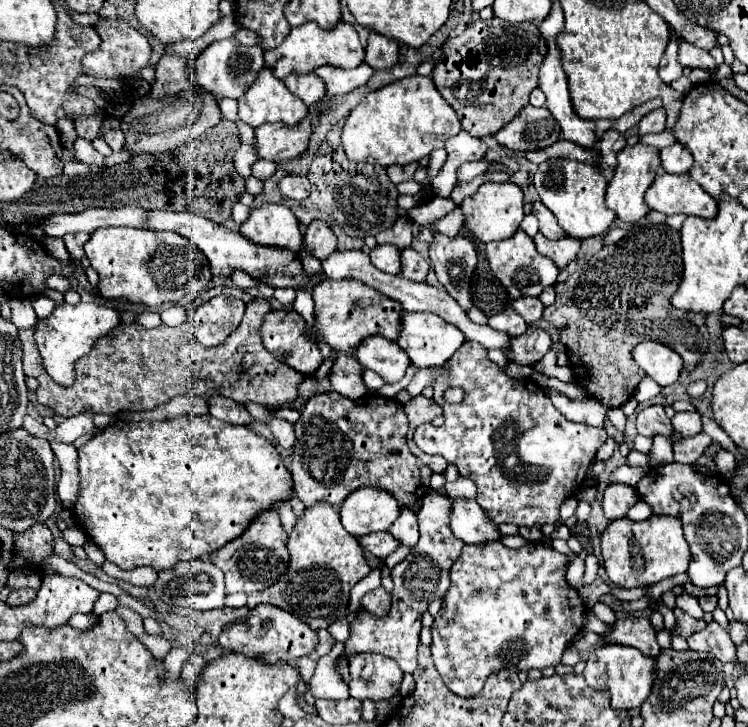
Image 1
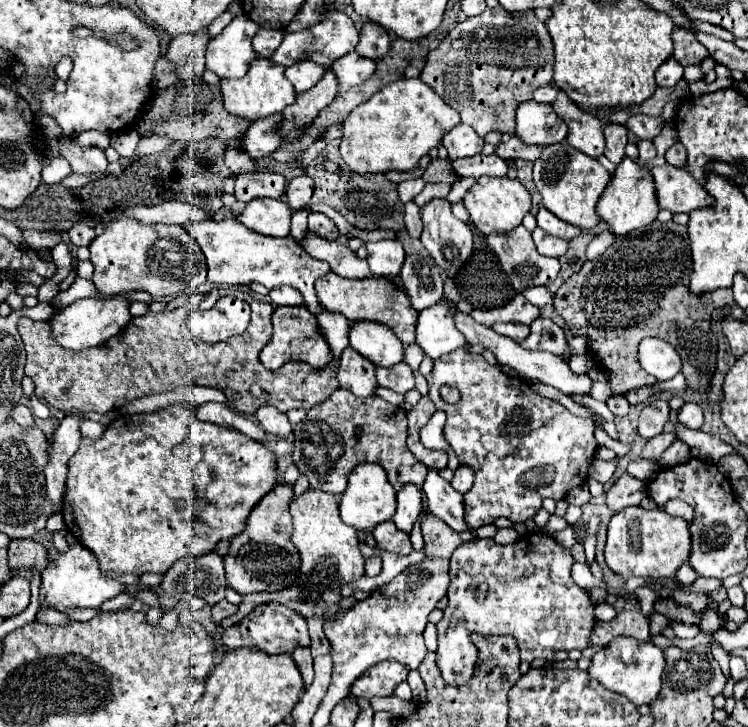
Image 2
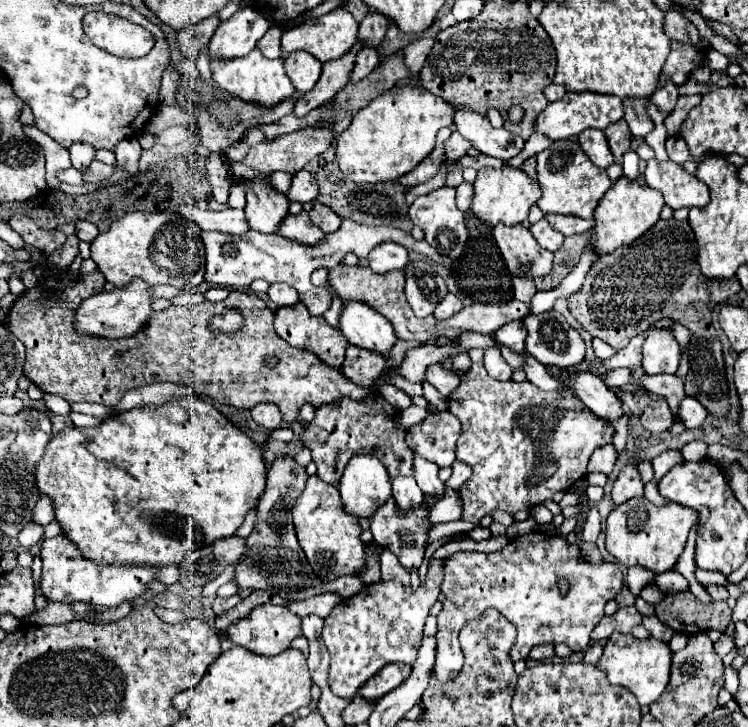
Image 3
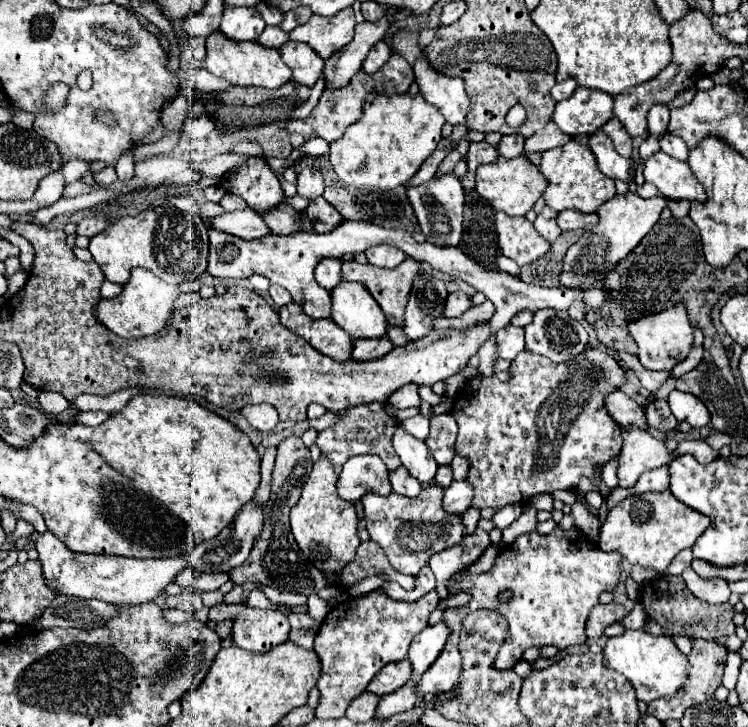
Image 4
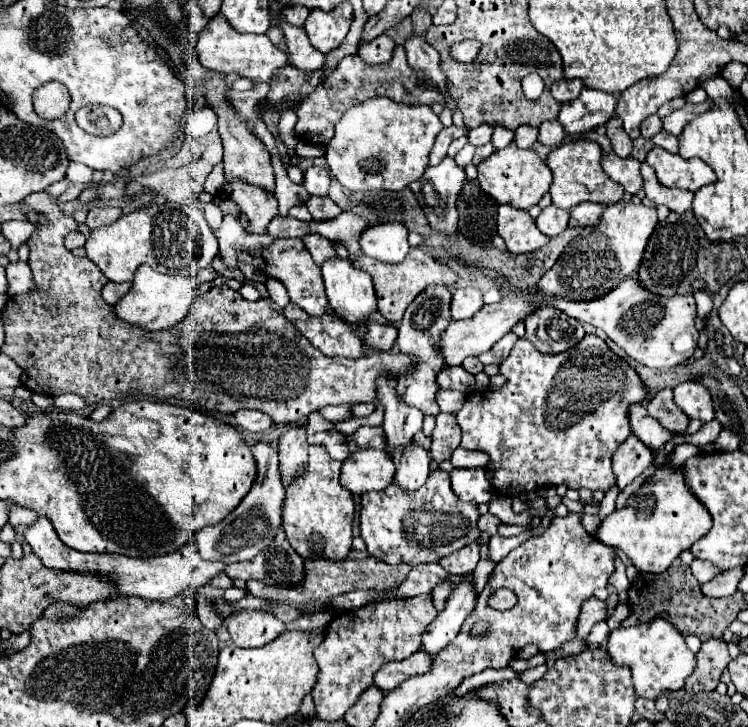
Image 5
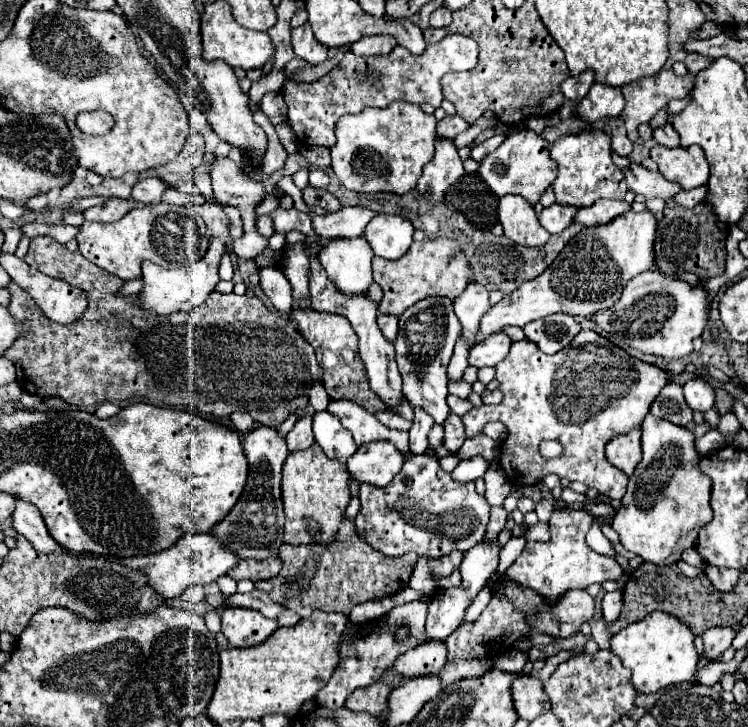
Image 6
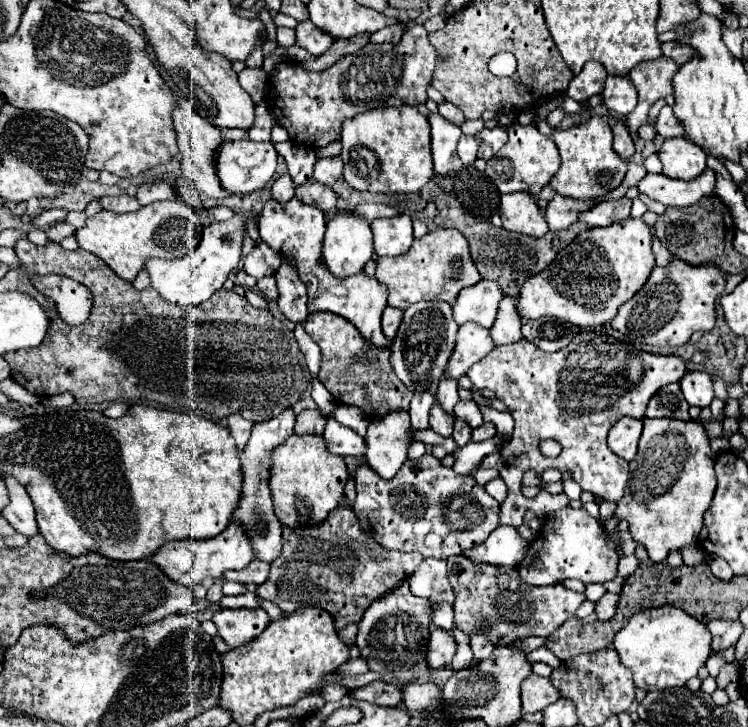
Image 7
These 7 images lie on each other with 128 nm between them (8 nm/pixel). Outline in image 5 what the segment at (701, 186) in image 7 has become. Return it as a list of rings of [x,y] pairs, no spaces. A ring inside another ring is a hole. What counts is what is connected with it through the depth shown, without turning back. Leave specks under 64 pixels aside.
[[[602,150],[602,168],[614,182],[624,186],[626,192],[636,194],[642,188],[640,162],[636,158],[620,158],[614,152]]]

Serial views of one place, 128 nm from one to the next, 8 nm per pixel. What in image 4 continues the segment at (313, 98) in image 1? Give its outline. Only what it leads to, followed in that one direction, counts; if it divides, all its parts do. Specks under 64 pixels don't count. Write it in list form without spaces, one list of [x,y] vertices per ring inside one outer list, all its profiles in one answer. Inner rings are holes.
[[[286,42],[280,48],[280,56],[284,64],[292,70],[292,80],[296,80],[302,86],[312,88],[322,76],[324,60],[320,60],[320,56],[316,56],[316,52],[308,48],[308,44]]]

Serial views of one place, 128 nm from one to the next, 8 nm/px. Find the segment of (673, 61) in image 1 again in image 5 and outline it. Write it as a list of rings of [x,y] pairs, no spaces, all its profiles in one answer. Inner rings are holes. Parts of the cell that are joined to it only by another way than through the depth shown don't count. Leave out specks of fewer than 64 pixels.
[[[658,114],[648,116],[648,120],[644,120],[644,124],[640,126],[640,130],[642,130],[644,138],[652,138],[654,134],[658,134],[662,130],[662,120],[658,118]]]

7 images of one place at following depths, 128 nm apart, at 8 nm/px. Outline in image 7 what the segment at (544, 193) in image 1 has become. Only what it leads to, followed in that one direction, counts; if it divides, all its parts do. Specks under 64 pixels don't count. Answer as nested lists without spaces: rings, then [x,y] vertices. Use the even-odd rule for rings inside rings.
[[[592,116],[588,122],[568,128],[568,130],[550,128],[544,120],[540,120],[536,124],[536,128],[554,140],[554,144],[558,146],[560,158],[562,158],[562,166],[550,182],[550,186],[556,190],[556,194],[586,202],[596,196],[604,196],[604,194],[612,192],[624,180],[626,162],[620,160],[620,156],[616,156],[612,152],[612,130],[600,116]]]

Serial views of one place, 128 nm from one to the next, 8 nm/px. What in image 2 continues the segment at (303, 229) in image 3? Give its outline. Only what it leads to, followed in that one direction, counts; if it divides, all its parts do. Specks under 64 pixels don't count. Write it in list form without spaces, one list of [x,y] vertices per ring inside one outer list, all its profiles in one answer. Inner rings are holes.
[[[308,232],[306,240],[302,240],[302,248],[316,260],[328,262],[330,270],[342,278],[372,278],[366,258],[358,258],[346,244],[334,240],[320,240],[320,236],[312,236]]]

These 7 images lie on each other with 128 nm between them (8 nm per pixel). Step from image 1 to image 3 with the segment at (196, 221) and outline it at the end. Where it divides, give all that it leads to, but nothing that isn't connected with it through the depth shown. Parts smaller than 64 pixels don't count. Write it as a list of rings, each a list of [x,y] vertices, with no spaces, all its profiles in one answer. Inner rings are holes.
[[[342,220],[342,226],[328,234],[328,240],[324,240],[324,244],[316,244],[316,248],[308,248],[304,244],[296,244],[294,240],[288,240],[280,234],[262,234],[256,230],[248,230],[244,234],[232,236],[232,234],[224,234],[224,232],[200,232],[202,242],[204,242],[204,250],[206,250],[206,282],[210,282],[212,286],[222,286],[222,288],[244,288],[250,286],[252,280],[266,280],[268,284],[274,282],[286,282],[292,288],[298,290],[300,294],[300,302],[308,308],[308,312],[312,316],[322,316],[330,304],[332,304],[332,296],[326,288],[316,288],[310,282],[310,276],[314,270],[318,268],[334,268],[342,262],[342,258],[348,252],[354,252],[358,258],[368,256],[368,252],[380,244],[380,242],[396,242],[402,244],[408,250],[418,250],[424,256],[432,258],[438,264],[444,266],[452,266],[452,260],[448,260],[446,256],[440,256],[438,252],[432,252],[432,248],[428,248],[426,240],[416,242],[410,234],[392,228],[392,226],[364,226],[364,224],[356,224],[352,220]]]

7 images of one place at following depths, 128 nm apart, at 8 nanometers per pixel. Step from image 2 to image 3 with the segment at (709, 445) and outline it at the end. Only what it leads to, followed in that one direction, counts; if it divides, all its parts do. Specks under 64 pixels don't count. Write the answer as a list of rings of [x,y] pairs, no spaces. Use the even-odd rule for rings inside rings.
[[[676,374],[644,376],[642,382],[640,382],[640,386],[644,386],[650,392],[660,392],[666,398],[666,402],[668,402],[672,414],[674,414],[674,422],[678,422],[678,416],[676,414],[678,414],[678,408],[680,408],[682,398],[686,394],[684,394],[684,382]]]

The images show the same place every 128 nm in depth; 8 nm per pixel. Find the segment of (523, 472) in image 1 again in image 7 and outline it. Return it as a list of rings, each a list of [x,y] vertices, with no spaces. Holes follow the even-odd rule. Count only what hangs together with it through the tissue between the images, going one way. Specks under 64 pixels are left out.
[[[582,330],[574,336],[574,340],[558,350],[558,352],[542,352],[528,340],[520,340],[508,346],[498,346],[496,352],[490,352],[488,358],[474,364],[468,372],[468,378],[476,388],[492,390],[508,408],[514,418],[514,432],[508,442],[502,446],[500,454],[506,466],[516,466],[522,472],[534,470],[544,472],[546,468],[558,468],[560,472],[570,472],[570,478],[582,486],[582,490],[592,492],[594,496],[610,502],[618,502],[624,496],[624,488],[628,484],[628,462],[620,460],[606,444],[608,430],[624,416],[644,418],[648,400],[666,384],[680,382],[686,374],[686,362],[678,356],[656,356],[648,352],[630,350],[624,352],[624,342],[604,334],[604,332],[588,332]],[[568,362],[618,362],[612,366],[602,366],[598,370],[574,370],[568,368]],[[546,438],[558,440],[562,444],[562,454],[558,458],[546,458],[540,454],[538,444]]]

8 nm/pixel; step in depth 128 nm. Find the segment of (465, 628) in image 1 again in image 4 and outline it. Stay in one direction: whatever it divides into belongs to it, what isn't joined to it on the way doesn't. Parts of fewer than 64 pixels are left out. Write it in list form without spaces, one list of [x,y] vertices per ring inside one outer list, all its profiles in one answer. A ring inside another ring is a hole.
[[[556,526],[550,534],[540,536],[538,532],[528,532],[516,538],[508,548],[504,548],[490,570],[482,574],[468,574],[468,566],[458,570],[448,582],[450,592],[468,592],[470,602],[466,606],[448,608],[442,616],[444,624],[450,628],[448,642],[436,662],[428,668],[428,672],[420,680],[418,694],[424,696],[428,692],[442,694],[448,692],[456,678],[460,678],[460,652],[458,652],[458,634],[462,620],[480,608],[492,608],[506,616],[510,624],[508,638],[500,648],[500,670],[514,668],[514,664],[522,658],[524,650],[530,646],[558,646],[560,650],[584,644],[586,642],[586,620],[590,610],[598,604],[602,592],[614,592],[620,582],[620,560],[618,552],[604,552],[590,543],[586,536],[576,529],[567,531]],[[510,590],[512,598],[508,602],[500,602],[500,592]]]

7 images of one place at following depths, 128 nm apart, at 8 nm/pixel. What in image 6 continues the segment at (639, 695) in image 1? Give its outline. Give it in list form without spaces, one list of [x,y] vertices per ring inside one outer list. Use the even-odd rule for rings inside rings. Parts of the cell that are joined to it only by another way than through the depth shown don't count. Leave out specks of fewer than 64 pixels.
[[[652,612],[638,624],[630,624],[610,638],[610,650],[632,670],[632,686],[636,692],[652,694],[668,686],[688,682],[694,676],[698,652],[694,648],[694,636],[686,624],[680,624],[666,612]]]

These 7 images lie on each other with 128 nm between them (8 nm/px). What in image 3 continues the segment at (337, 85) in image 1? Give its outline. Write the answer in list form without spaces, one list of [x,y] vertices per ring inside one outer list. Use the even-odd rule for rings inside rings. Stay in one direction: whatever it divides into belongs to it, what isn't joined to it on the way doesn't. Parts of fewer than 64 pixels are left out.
[[[372,48],[358,50],[356,60],[354,60],[354,68],[350,72],[350,82],[360,82],[362,78],[366,78],[378,66],[378,62],[380,62],[378,52],[372,52]]]

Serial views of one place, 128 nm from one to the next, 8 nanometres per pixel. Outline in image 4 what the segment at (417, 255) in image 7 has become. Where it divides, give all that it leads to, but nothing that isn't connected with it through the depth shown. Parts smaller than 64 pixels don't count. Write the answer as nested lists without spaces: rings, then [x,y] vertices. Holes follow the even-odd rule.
[[[406,258],[404,264],[384,270],[384,268],[372,268],[372,264],[358,264],[358,262],[342,262],[342,280],[346,282],[360,282],[366,286],[366,290],[372,294],[372,298],[380,304],[382,312],[386,314],[386,320],[398,328],[404,326],[404,308],[408,302],[408,292],[412,290],[414,276],[420,274],[420,262]]]

